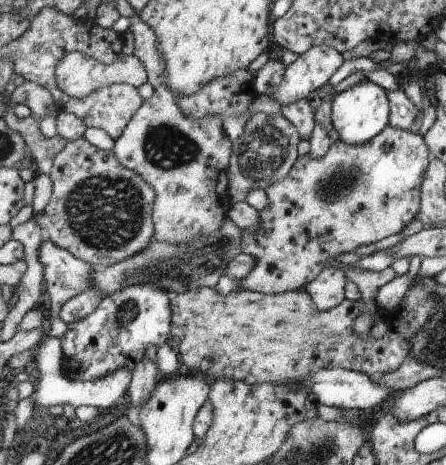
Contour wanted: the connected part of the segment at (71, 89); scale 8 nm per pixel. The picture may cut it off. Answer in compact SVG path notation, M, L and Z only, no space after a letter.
M74 51L68 53L56 67L56 85L68 93L70 97L84 98L88 97L90 93L94 93L95 90L100 87L108 87L110 85L119 85L119 84L131 84L133 87L142 87L149 85L149 74L146 70L146 65L136 57L135 54L127 55L123 54L117 61L106 65L84 55Z

